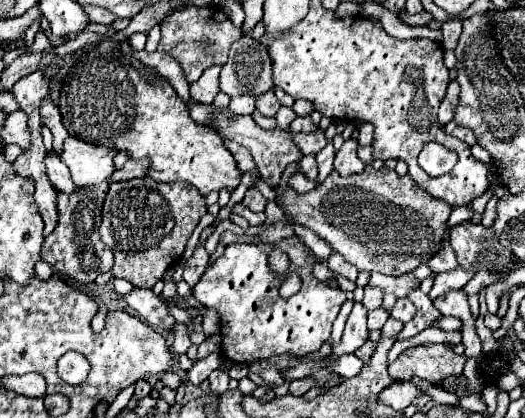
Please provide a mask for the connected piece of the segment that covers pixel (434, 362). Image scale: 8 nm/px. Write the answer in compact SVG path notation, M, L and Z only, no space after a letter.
M418 345L402 351L394 363L388 365L388 373L394 381L410 381L410 377L426 379L428 383L442 383L450 375L462 373L466 355L458 357L452 347L446 345Z

